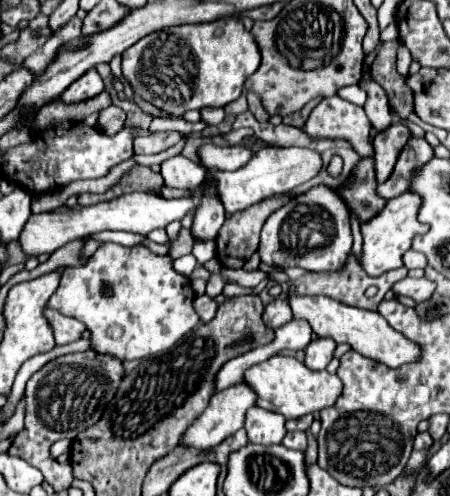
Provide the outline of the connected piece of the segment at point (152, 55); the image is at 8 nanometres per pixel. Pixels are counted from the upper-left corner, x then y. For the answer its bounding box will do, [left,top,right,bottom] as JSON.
[122,18,260,118]

